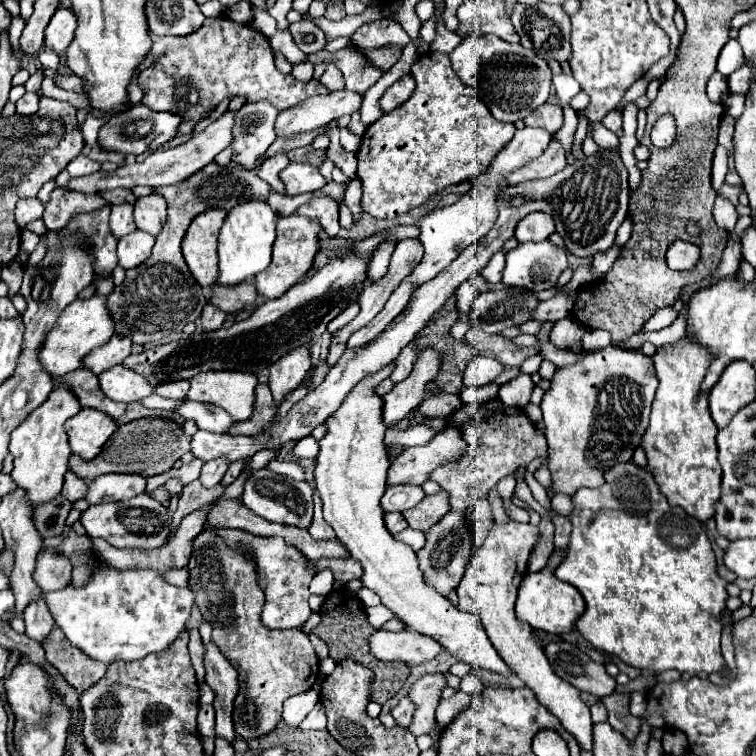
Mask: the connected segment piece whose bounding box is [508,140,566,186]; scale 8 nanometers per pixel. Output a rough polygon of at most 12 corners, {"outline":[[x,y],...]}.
{"outline":[[558,140],[524,168],[512,172],[508,182],[548,178],[566,166],[566,150]]}

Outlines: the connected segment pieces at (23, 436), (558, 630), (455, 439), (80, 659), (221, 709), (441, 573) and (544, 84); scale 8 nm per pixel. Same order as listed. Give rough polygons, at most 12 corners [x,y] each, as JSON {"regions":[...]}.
{"regions":[[[50,392],[12,432],[14,482],[34,510],[52,502],[68,470],[66,418],[80,410]],[[566,550],[546,572],[526,574],[516,616],[534,630],[570,632],[584,598],[554,576]],[[444,428],[430,444],[390,462],[388,484],[424,484],[434,468],[460,460],[466,440]],[[46,636],[46,660],[78,692],[108,670],[62,636]],[[204,644],[206,682],[214,688],[216,736],[230,744],[238,672],[218,650]],[[466,512],[426,530],[418,552],[436,592],[460,584],[476,538]],[[466,36],[454,72],[500,122],[550,96],[546,60],[496,36]]]}

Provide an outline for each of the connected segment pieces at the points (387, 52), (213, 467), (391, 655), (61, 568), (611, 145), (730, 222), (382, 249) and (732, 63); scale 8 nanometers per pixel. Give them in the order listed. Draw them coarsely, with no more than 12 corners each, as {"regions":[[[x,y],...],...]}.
{"regions":[[[378,48],[364,54],[386,72],[396,64],[402,48]],[[210,460],[202,466],[204,488],[218,484],[228,470],[228,460]],[[412,630],[370,636],[378,660],[410,666],[428,662],[442,644]],[[52,548],[36,560],[34,580],[44,594],[72,580],[72,564]],[[593,122],[592,138],[599,147],[616,150],[617,135]],[[718,196],[714,220],[732,232],[738,214],[728,200]],[[380,244],[370,260],[372,284],[386,276],[392,246]],[[730,38],[718,58],[718,72],[730,76],[744,64],[740,44]]]}

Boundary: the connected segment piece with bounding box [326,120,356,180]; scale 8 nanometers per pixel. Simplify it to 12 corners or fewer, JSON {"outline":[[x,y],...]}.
{"outline":[[337,121],[328,123],[326,158],[350,180],[356,176],[356,154],[340,146]]}

